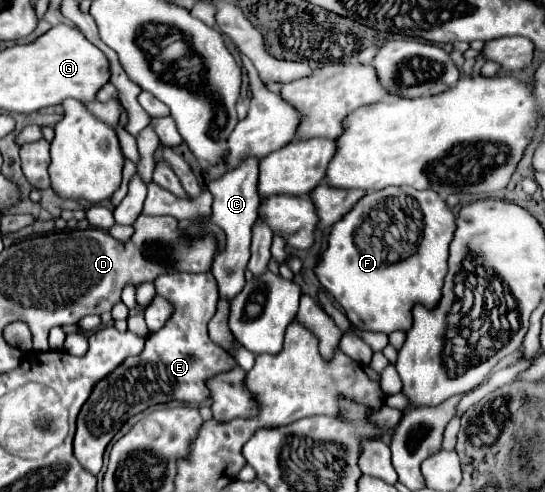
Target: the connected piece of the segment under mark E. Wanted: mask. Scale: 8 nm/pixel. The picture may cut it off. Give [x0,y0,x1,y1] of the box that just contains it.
[74,271,236,475]

